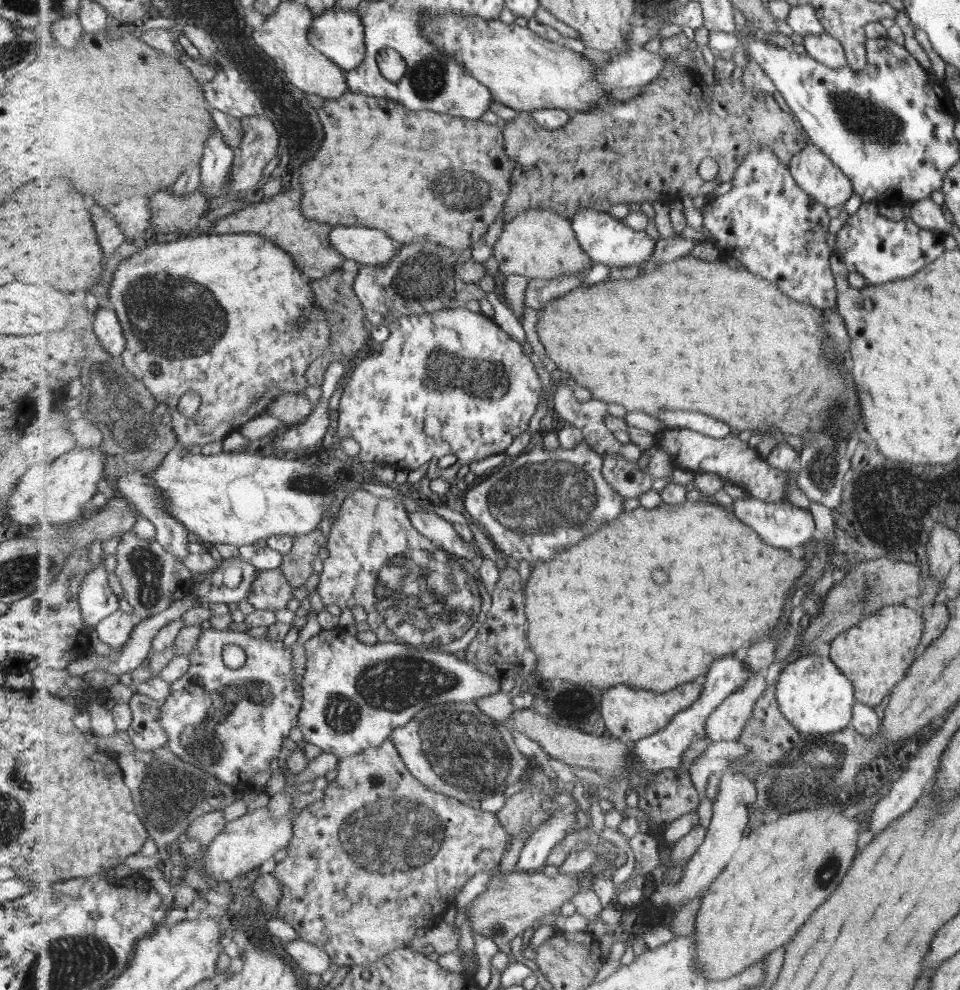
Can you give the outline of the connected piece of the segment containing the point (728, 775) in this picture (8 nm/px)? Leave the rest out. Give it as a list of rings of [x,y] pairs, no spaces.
[[[727,771],[720,776],[719,796],[717,796],[712,806],[713,814],[710,825],[705,832],[705,839],[695,854],[687,861],[681,882],[677,882],[677,884],[662,884],[647,893],[648,901],[654,904],[654,908],[657,910],[677,912],[685,903],[695,897],[697,898],[699,894],[704,894],[715,882],[715,879],[725,870],[740,846],[740,842],[744,837],[743,834],[745,834],[745,828],[747,828],[747,822],[749,822],[749,815],[751,814],[748,806],[755,802],[757,790],[755,790],[754,782],[751,782],[741,772]]]

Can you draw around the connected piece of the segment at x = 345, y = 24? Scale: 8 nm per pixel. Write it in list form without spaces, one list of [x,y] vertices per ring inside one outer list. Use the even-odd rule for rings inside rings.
[[[333,6],[321,15],[314,16],[314,24],[310,30],[310,41],[319,51],[334,60],[347,72],[362,66],[366,59],[366,25],[357,12],[341,10]]]

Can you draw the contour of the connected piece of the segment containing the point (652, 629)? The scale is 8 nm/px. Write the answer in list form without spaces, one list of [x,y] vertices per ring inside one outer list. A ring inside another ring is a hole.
[[[687,500],[679,504],[661,503],[654,509],[639,506],[632,511],[623,511],[618,519],[603,525],[595,536],[575,544],[575,548],[569,548],[567,552],[559,553],[559,556],[555,555],[554,558],[555,560],[532,565],[524,590],[527,599],[528,641],[531,656],[537,668],[537,677],[550,680],[563,678],[569,682],[593,684],[597,688],[629,684],[629,686],[639,686],[639,688],[647,688],[657,693],[670,692],[683,684],[693,682],[695,678],[707,674],[715,660],[729,656],[751,642],[761,640],[761,636],[765,634],[771,634],[785,616],[783,610],[785,610],[789,592],[797,586],[797,580],[805,574],[809,564],[807,560],[795,558],[789,549],[777,548],[765,543],[763,537],[737,517],[732,508],[719,505],[714,501],[706,502],[706,500],[698,502]],[[653,570],[669,570],[671,582],[665,586],[657,586],[653,580]]]

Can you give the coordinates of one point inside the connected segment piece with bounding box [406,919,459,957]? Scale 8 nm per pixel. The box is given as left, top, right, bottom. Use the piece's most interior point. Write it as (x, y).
(443, 937)

